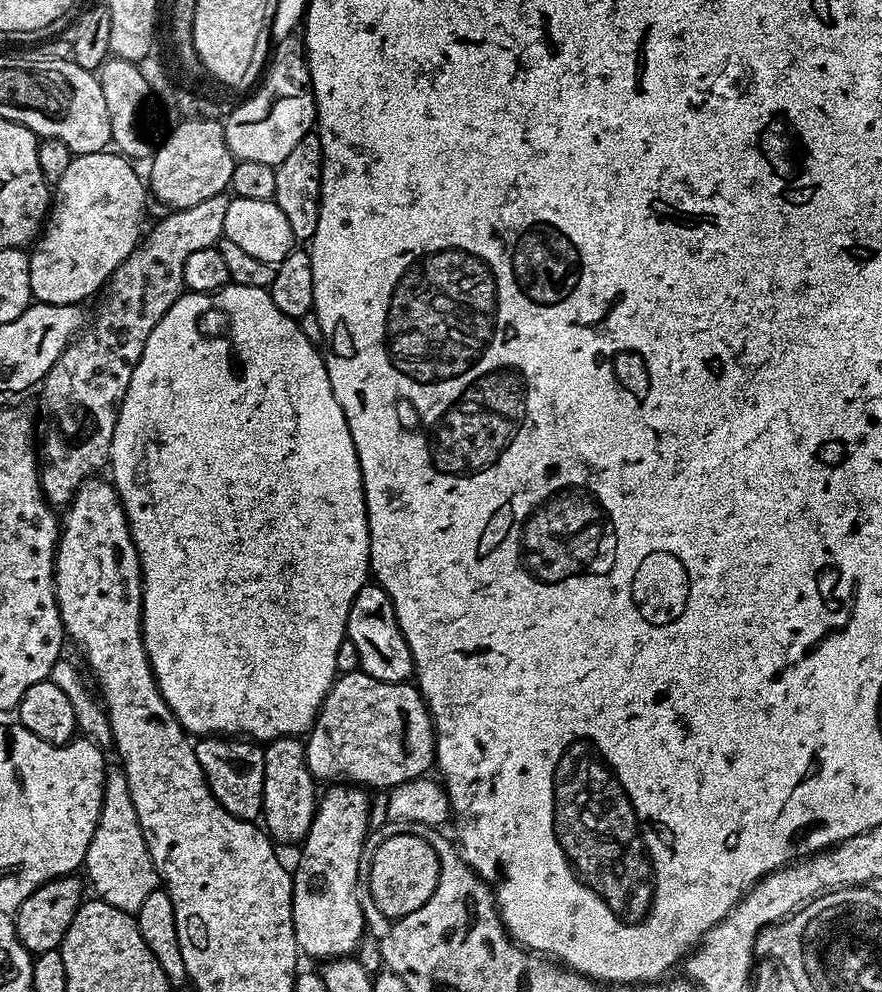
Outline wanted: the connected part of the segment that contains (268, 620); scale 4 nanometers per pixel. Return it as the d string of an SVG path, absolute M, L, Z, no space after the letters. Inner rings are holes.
M229 282L216 291L185 291L184 295L178 298L178 302L174 302L174 306L170 306L170 310L166 310L166 314L162 314L162 322L158 322L158 326L154 326L154 330L150 330L150 338L146 338L146 346L142 350L142 358L138 358L138 362L134 366L134 374L130 378L130 386L126 390L126 398L120 407L118 422L114 430L110 453L111 468L113 476L111 479L114 481L114 487L119 492L120 500L124 504L124 512L128 516L128 529L132 532L132 540L136 544L136 553L140 559L144 650L148 654L148 663L152 665L152 674L156 677L156 687L159 688L165 704L176 715L176 720L184 728L185 733L197 732L195 734L197 737L208 738L213 734L241 732L244 735L241 737L251 738L256 742L271 742L279 740L281 736L296 738L307 733L316 723L316 717L320 715L320 707L323 706L329 690L337 679L336 659L339 647L342 646L342 642L346 638L350 606L354 602L358 590L362 590L370 580L368 508L364 505L364 479L360 473L360 459L356 453L354 438L350 434L350 426L342 414L342 406L338 406L338 398L334 398L328 367L324 364L324 357L318 351L317 345L312 344L306 335L302 334L297 321L282 314L282 310L278 310L278 306L274 306L274 298L267 288L238 286Z

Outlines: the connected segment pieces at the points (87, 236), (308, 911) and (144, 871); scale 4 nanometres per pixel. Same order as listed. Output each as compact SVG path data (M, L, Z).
M105 150L103 152L91 152L81 156L73 155L66 172L61 180L54 185L54 195L50 200L50 211L46 217L46 223L42 229L42 235L35 241L30 252L30 290L33 297L42 304L80 304L87 296L92 296L96 291L103 289L112 279L112 272L130 253L136 251L141 239L144 224L144 207L150 201L149 193L146 191L145 181L138 173L132 169L133 161L129 157L121 156L115 150Z
M340 782L329 788L332 789L325 796L323 793L319 797L316 815L312 817L308 835L302 841L304 849L300 852L300 861L292 872L292 925L297 949L303 955L305 952L308 956L344 958L355 953L352 951L355 950L360 935L366 932L364 907L360 904L358 885L362 880L364 835L368 832L369 793L363 787L353 786L348 782Z
M109 767L104 773L104 797L102 798L102 810L98 818L98 826L94 830L94 838L90 838L88 853L84 859L83 867L88 868L87 883L90 885L99 899L105 900L110 906L114 906L123 912L134 914L150 898L150 894L157 891L161 883L160 873L156 871L152 855L148 853L148 844L144 841L144 832L138 822L138 814L134 810L134 798L130 798L130 782L126 778L123 767Z

